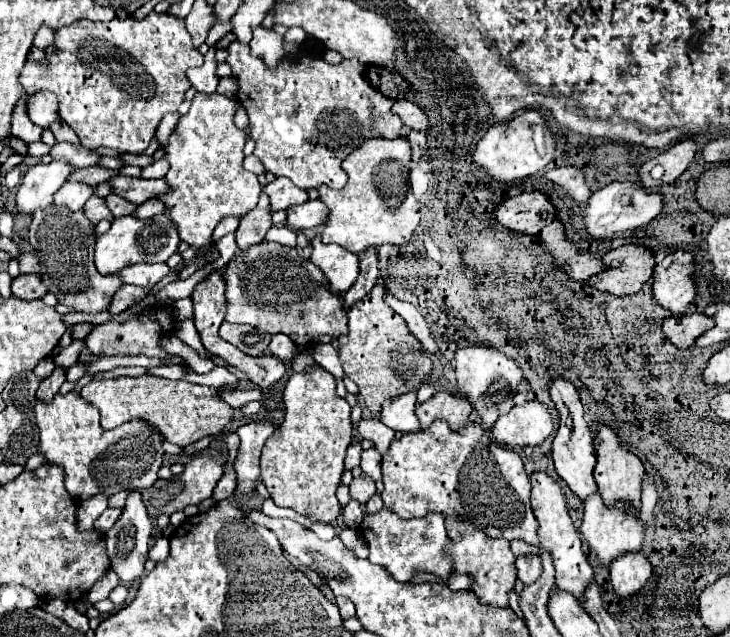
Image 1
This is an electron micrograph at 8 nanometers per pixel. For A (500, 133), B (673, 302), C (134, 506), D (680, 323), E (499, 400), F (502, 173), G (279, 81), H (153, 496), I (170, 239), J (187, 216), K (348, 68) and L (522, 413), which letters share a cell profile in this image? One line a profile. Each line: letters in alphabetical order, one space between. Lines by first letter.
A F
B
C
D
E
G K
H
I
J
L

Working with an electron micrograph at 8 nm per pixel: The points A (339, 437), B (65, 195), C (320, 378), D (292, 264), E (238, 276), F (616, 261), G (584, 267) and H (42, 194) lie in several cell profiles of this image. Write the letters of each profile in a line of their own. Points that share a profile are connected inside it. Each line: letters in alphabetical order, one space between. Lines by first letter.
A C
B
D E
F
G
H

